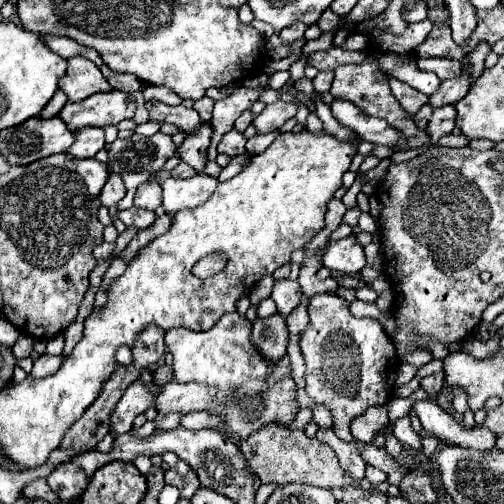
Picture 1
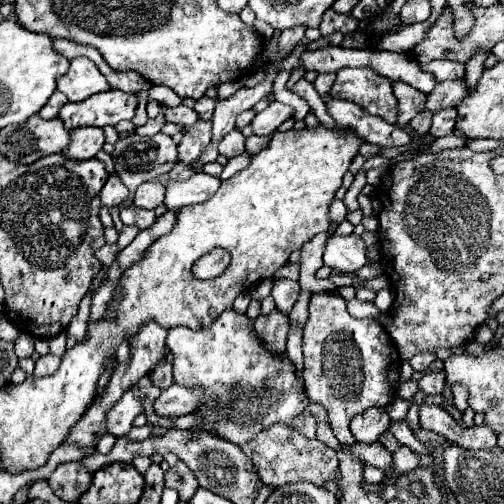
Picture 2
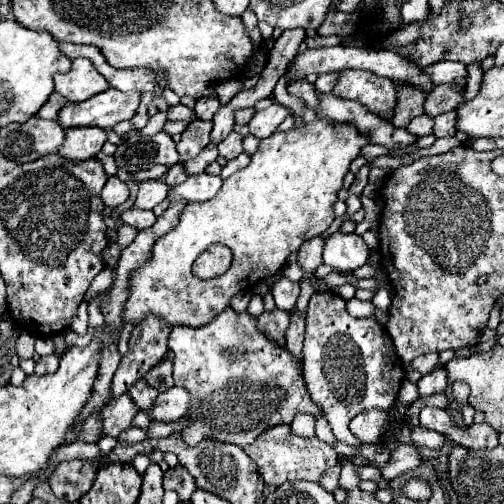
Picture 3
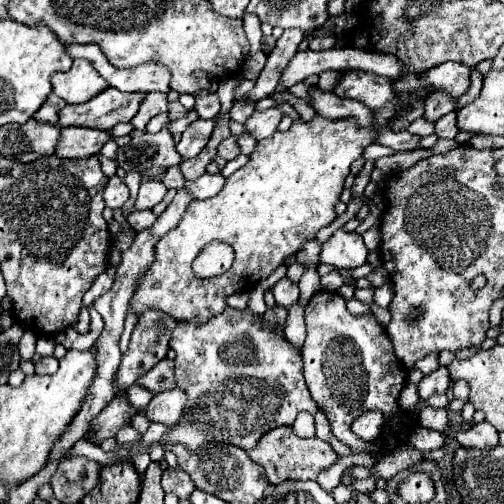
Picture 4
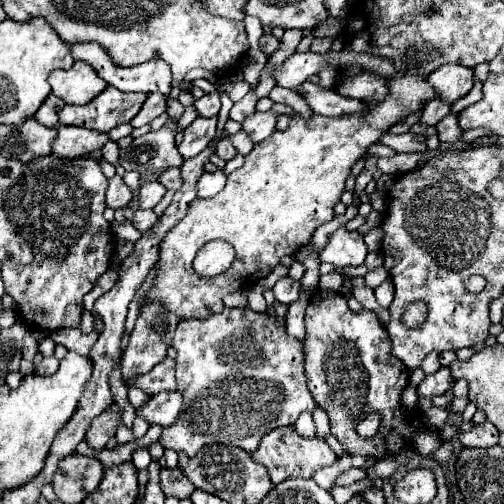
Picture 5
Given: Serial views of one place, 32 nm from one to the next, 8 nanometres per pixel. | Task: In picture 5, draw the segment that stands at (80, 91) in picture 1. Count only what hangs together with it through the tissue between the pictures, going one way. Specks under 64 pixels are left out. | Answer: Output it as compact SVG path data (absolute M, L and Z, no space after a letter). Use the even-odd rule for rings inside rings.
M76 60L70 70L54 70L48 76L48 82L58 98L62 98L66 104L80 106L88 104L102 90L106 90L104 80L100 80L96 70L82 60Z

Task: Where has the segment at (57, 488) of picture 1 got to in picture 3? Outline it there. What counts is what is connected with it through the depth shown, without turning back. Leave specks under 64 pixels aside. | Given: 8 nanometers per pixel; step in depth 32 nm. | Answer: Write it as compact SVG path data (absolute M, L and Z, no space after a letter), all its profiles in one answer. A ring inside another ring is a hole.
M76 458L70 462L60 462L52 472L48 484L58 496L58 500L78 502L94 484L98 468L84 458Z

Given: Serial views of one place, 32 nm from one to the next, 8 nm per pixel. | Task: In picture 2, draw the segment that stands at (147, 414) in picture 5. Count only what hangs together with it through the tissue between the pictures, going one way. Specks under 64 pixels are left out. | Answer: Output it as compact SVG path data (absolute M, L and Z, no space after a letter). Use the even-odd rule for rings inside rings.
M172 384L170 388L162 390L162 394L156 398L154 412L160 418L178 418L190 414L202 400L204 394L200 392L200 388L184 388Z

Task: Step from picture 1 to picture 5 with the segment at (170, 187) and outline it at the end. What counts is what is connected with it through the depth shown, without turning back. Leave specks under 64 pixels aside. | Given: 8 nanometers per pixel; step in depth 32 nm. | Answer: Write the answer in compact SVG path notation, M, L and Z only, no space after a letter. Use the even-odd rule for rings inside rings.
M224 170L204 172L200 176L200 180L198 180L198 196L200 198L216 196L224 186L226 186L226 174L224 174Z

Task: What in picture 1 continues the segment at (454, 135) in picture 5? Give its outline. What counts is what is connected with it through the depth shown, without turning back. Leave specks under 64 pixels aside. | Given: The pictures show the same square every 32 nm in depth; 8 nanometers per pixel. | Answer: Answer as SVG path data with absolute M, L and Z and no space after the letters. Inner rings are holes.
M444 106L432 112L432 118L428 122L428 134L430 138L442 138L454 130L454 120L456 120L456 108L454 106Z

